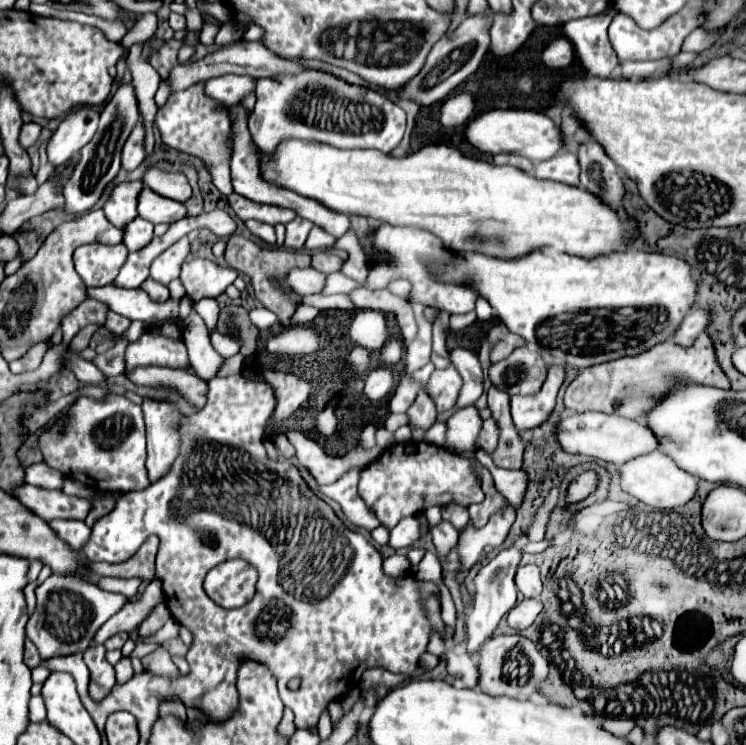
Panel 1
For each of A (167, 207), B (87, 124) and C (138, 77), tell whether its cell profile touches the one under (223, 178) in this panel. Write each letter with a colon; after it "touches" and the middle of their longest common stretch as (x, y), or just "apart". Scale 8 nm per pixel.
A: apart
B: apart
C: touches (154, 119)

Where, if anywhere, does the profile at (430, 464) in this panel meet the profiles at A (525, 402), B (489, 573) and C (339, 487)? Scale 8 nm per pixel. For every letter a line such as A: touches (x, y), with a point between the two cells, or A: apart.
A: apart
B: apart
C: touches (364, 501)

